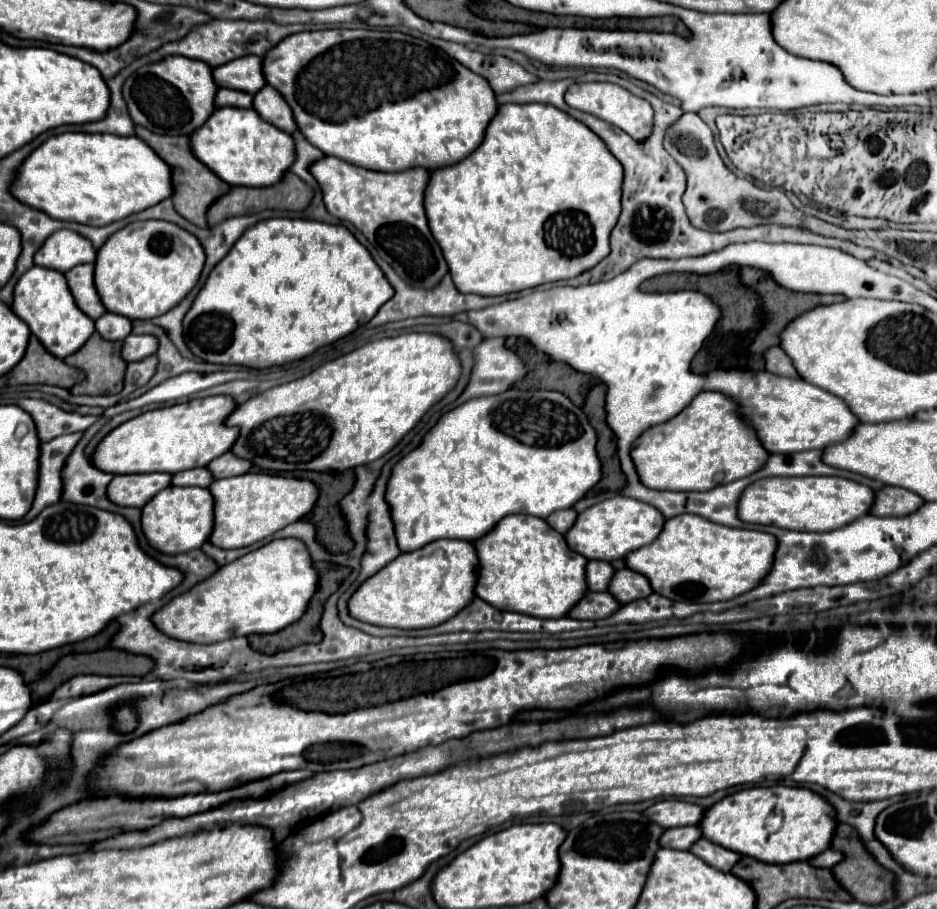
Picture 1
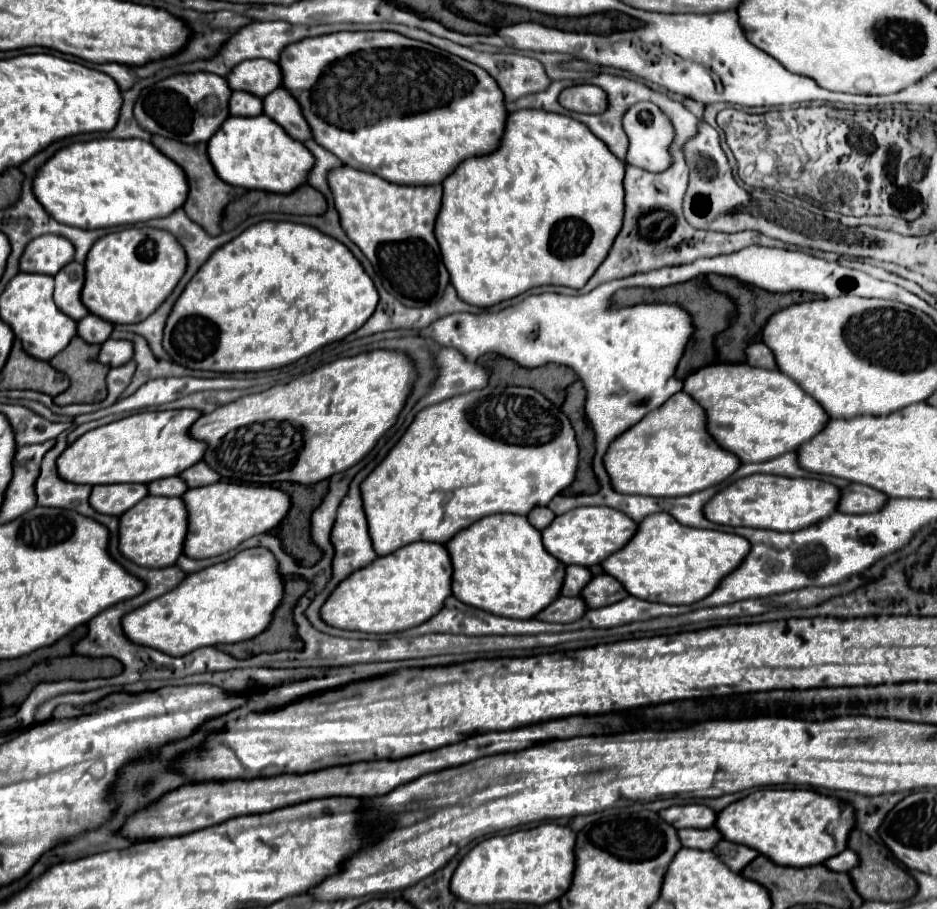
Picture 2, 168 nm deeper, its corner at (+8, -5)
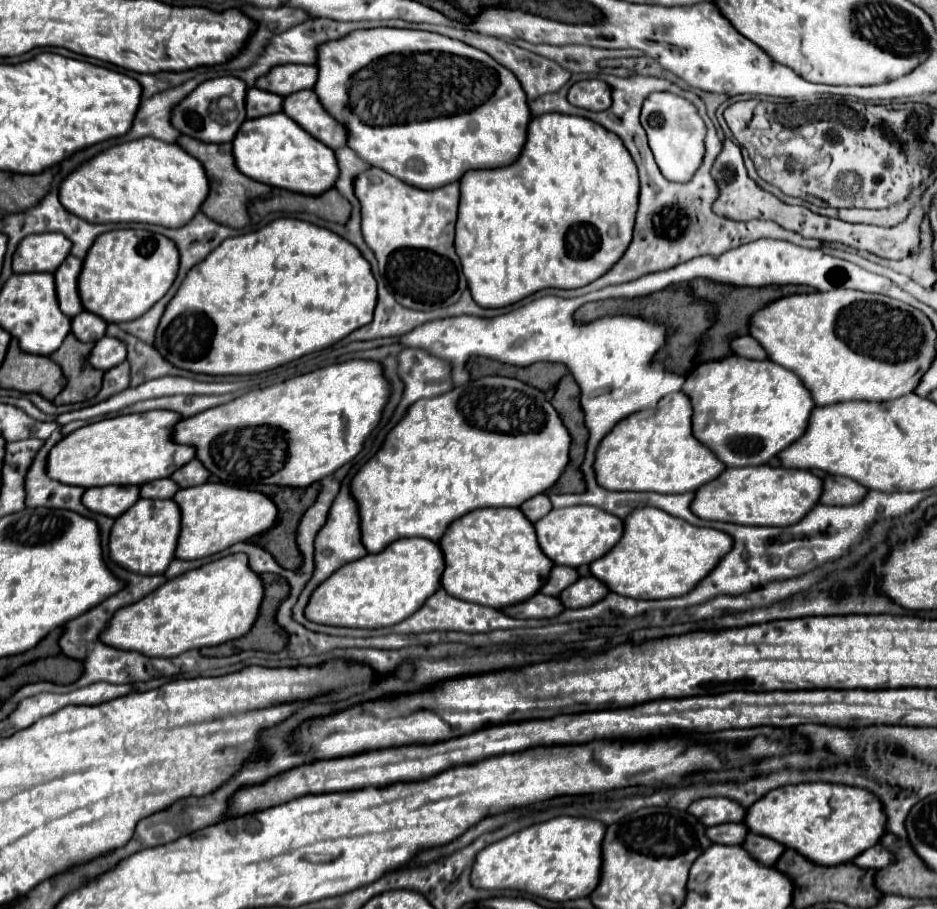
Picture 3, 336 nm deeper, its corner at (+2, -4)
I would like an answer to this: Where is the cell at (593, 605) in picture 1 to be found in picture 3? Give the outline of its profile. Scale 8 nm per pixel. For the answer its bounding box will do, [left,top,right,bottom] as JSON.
[503,593,565,619]

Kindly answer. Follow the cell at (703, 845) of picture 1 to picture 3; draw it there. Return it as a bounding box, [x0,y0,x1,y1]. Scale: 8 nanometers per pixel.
[741,833,783,865]

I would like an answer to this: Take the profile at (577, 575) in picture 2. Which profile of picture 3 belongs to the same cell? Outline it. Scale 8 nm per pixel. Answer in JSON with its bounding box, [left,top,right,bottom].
[543,565,579,595]

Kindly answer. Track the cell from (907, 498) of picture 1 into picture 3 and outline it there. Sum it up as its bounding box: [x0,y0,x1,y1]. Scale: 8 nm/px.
[821,475,869,505]

